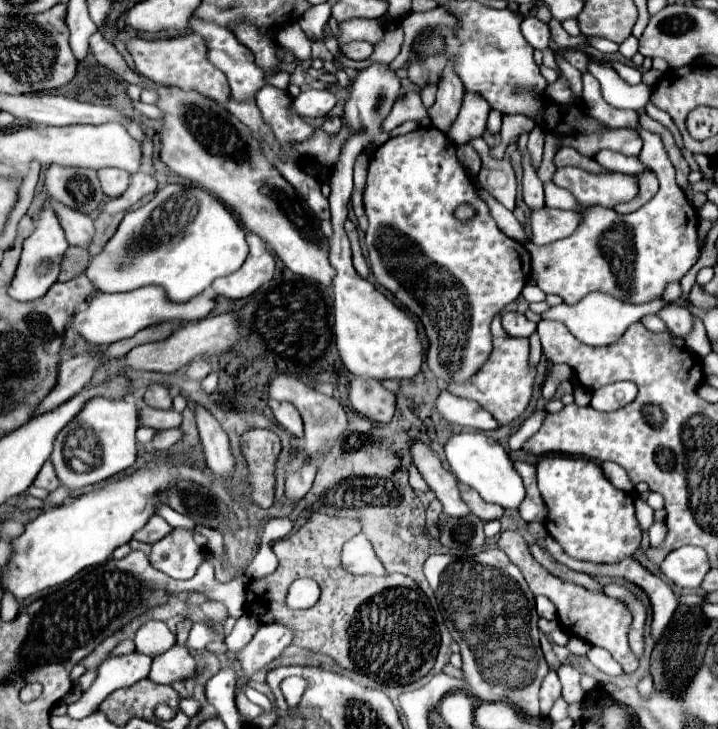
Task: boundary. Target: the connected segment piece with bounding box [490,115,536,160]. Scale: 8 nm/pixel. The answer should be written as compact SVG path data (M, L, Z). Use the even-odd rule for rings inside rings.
M503 115L500 130L501 144L490 148L490 156L502 160L509 144L522 132L530 133L536 124L524 115Z

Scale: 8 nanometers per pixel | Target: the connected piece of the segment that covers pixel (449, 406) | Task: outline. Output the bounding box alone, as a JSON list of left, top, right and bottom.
[438,388,500,430]

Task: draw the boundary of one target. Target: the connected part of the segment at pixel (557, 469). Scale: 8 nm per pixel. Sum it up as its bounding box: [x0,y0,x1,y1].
[538,456,642,562]

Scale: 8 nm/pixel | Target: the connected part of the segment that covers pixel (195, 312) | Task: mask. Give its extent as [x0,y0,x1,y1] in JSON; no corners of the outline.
[74,286,214,346]

